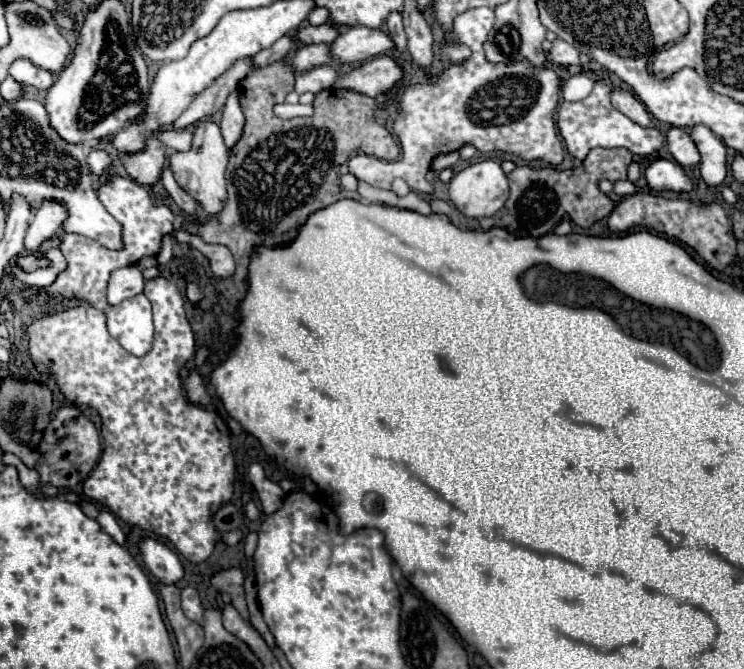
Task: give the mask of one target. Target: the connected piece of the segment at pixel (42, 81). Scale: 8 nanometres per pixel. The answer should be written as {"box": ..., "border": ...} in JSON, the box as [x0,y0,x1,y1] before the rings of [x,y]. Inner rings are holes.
{"box":[9,58,53,90],"border":[[[19,58],[9,66],[9,76],[13,76],[17,82],[23,82],[39,90],[49,90],[53,86],[51,74],[43,68],[37,68],[31,60],[25,58]]]}

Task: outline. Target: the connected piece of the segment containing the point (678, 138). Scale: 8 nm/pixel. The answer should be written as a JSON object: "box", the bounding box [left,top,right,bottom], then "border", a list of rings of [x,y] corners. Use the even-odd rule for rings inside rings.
{"box":[667,128,701,166],"border":[[[671,128],[667,132],[667,148],[681,166],[695,166],[701,160],[697,146],[693,144],[689,132],[683,128]]]}

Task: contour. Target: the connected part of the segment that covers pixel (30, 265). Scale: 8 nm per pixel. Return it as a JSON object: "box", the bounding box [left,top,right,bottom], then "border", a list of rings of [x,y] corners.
{"box":[17,254,49,270],"border":[[[29,254],[23,256],[23,258],[19,258],[17,262],[19,262],[19,266],[23,270],[37,270],[37,268],[49,266],[49,260],[47,258],[43,258],[43,256],[29,256]]]}

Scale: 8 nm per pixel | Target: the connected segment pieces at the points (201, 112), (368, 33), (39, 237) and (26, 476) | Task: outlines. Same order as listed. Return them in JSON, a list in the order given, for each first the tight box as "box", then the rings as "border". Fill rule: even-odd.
[{"box":[173,58,251,130],"border":[[[251,58],[239,60],[225,76],[219,76],[205,92],[197,94],[191,106],[173,122],[175,130],[183,130],[187,126],[197,124],[203,118],[211,118],[213,114],[221,112],[225,108],[227,96],[237,90],[239,82],[245,78],[245,74],[251,70]]]},{"box":[329,26,395,64],"border":[[[359,26],[341,30],[339,36],[329,44],[329,56],[337,64],[353,64],[365,62],[391,48],[395,48],[395,44],[389,38],[389,34]]]},{"box":[25,200,67,254],"border":[[[43,200],[33,214],[33,222],[25,234],[25,250],[29,254],[37,254],[41,250],[41,244],[55,236],[67,220],[65,204],[59,200]]]},{"box":[3,454,57,496],"border":[[[5,454],[3,456],[3,464],[13,464],[17,470],[19,470],[19,478],[21,478],[21,484],[33,492],[37,492],[37,496],[55,496],[57,494],[57,488],[49,488],[49,486],[41,486],[39,480],[37,480],[37,472],[33,468],[27,468],[17,456],[13,454]]]}]

